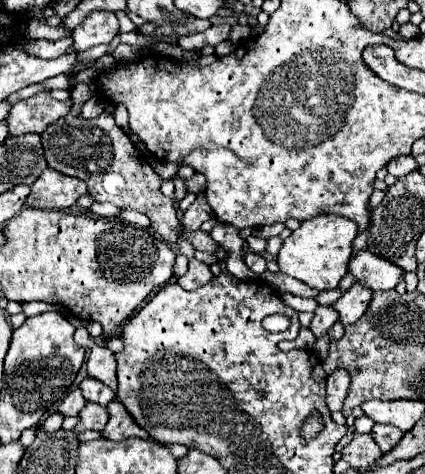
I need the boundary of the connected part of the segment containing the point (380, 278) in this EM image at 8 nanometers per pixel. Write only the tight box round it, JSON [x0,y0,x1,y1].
[348,251,404,291]

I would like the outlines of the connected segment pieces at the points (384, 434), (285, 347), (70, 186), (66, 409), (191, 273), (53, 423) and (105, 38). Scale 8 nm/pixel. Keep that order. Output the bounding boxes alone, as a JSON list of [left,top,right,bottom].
[[372,425,402,453],[278,327,316,351],[26,169,86,209],[58,387,88,415],[178,259,212,289],[41,412,64,434],[72,11,118,53]]

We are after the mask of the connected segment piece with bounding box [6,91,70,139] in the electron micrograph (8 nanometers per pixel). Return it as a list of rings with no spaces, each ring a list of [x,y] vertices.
[[[48,91],[18,101],[16,105],[12,105],[10,113],[6,115],[8,137],[12,139],[24,133],[40,133],[52,121],[64,117],[68,109],[70,109],[70,101],[56,101],[48,95]]]

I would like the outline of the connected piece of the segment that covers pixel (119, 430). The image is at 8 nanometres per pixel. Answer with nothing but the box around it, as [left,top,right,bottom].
[102,399,148,441]

